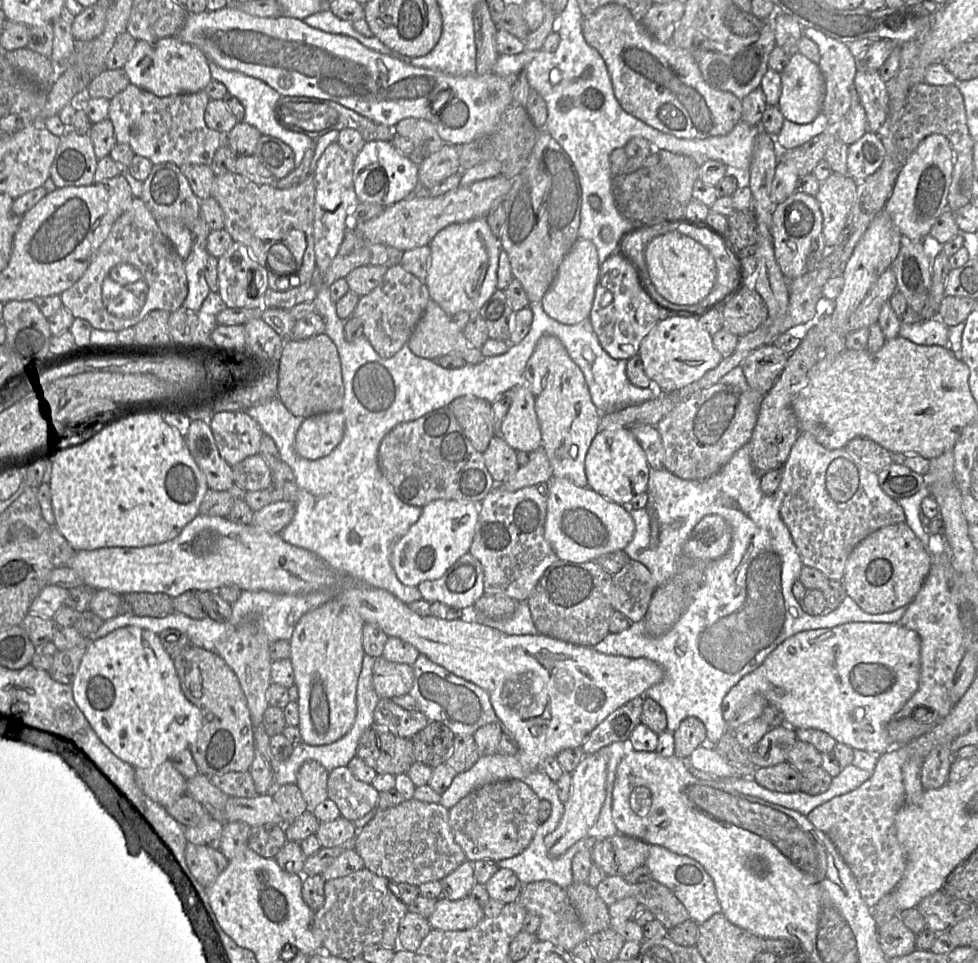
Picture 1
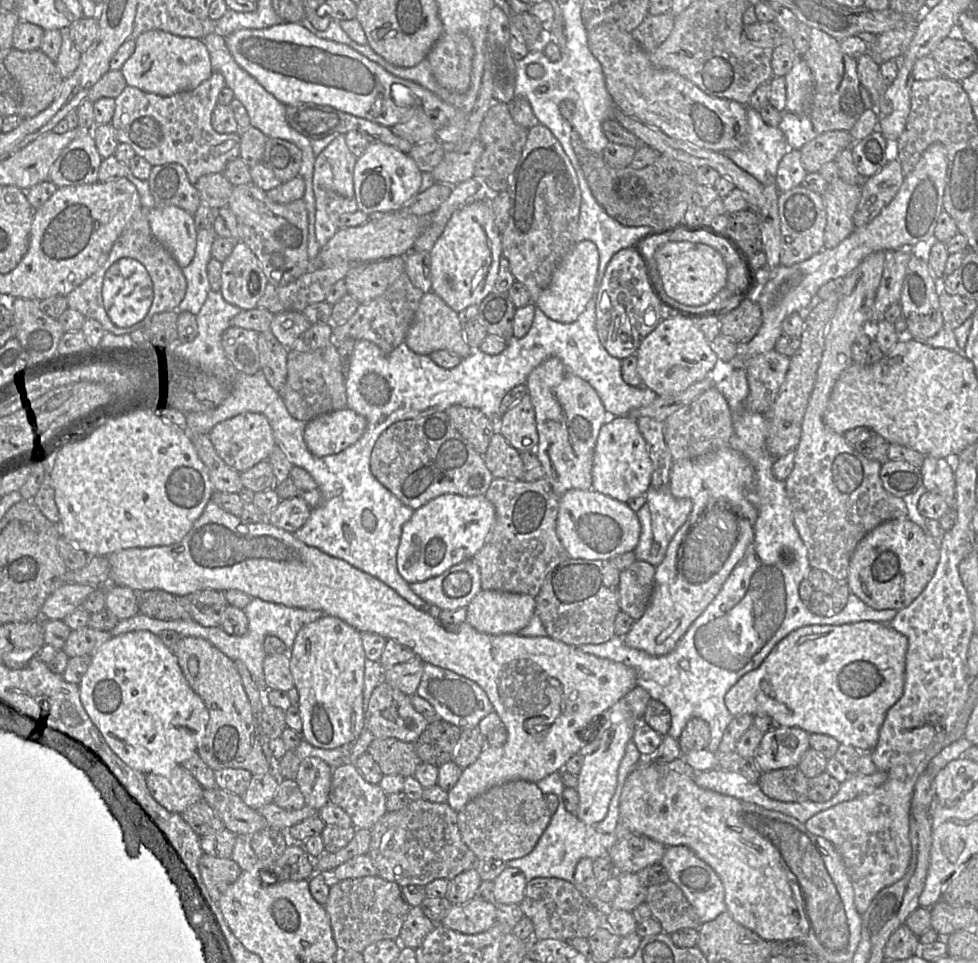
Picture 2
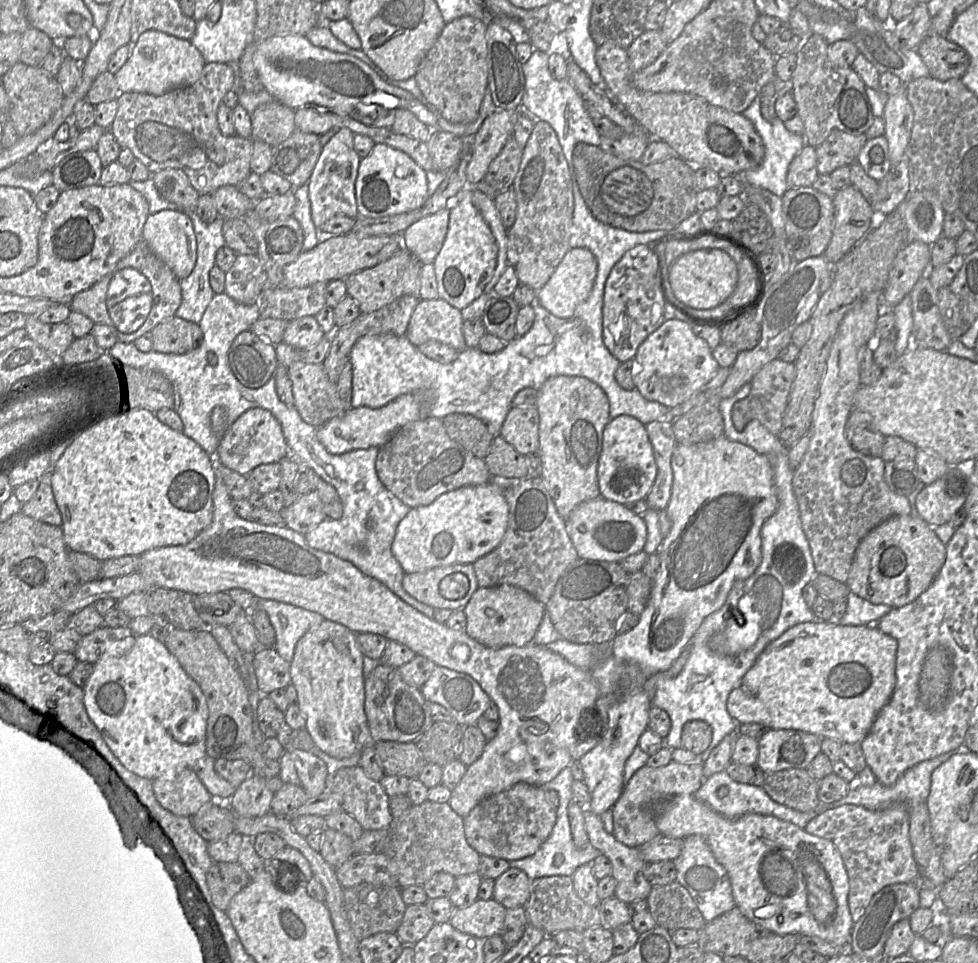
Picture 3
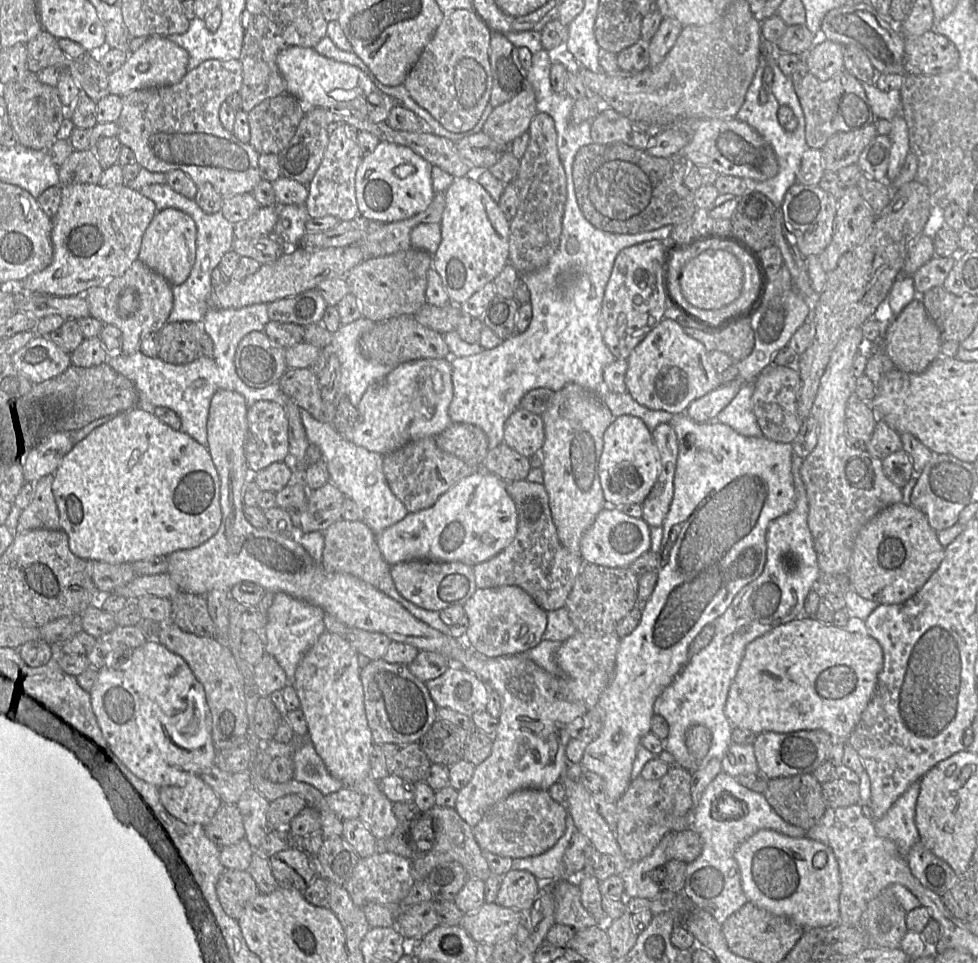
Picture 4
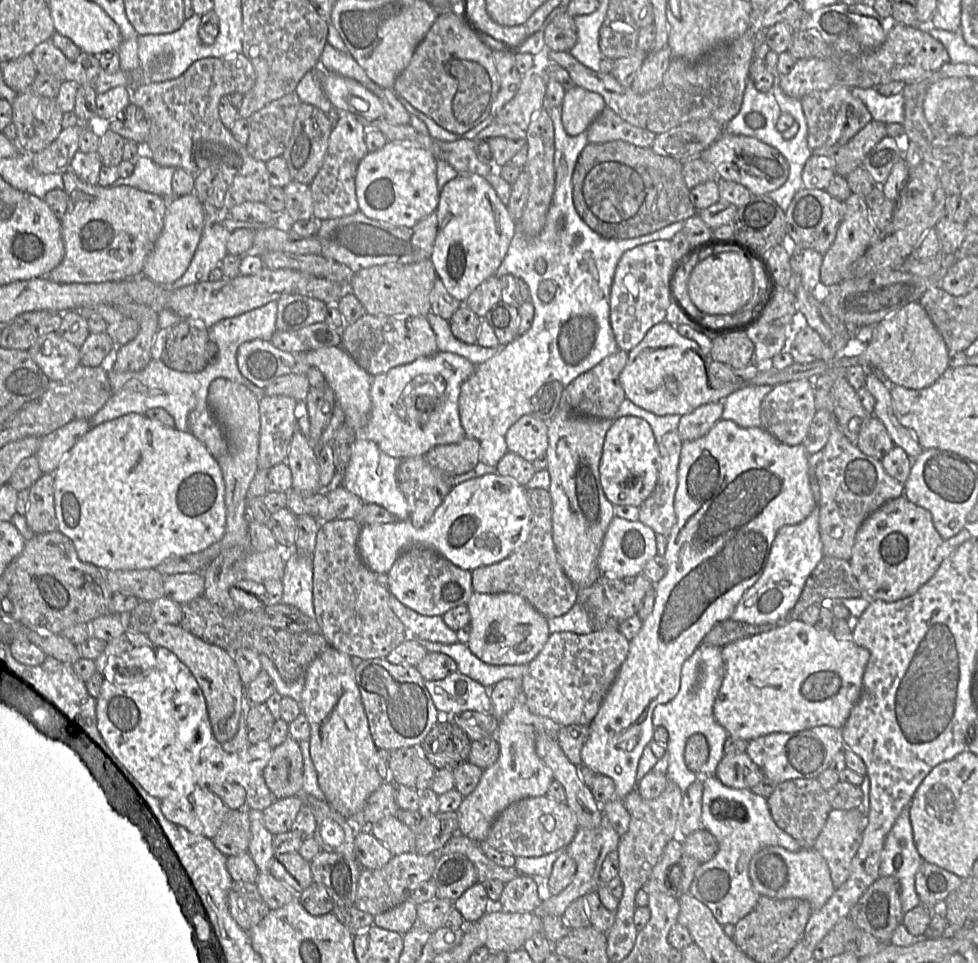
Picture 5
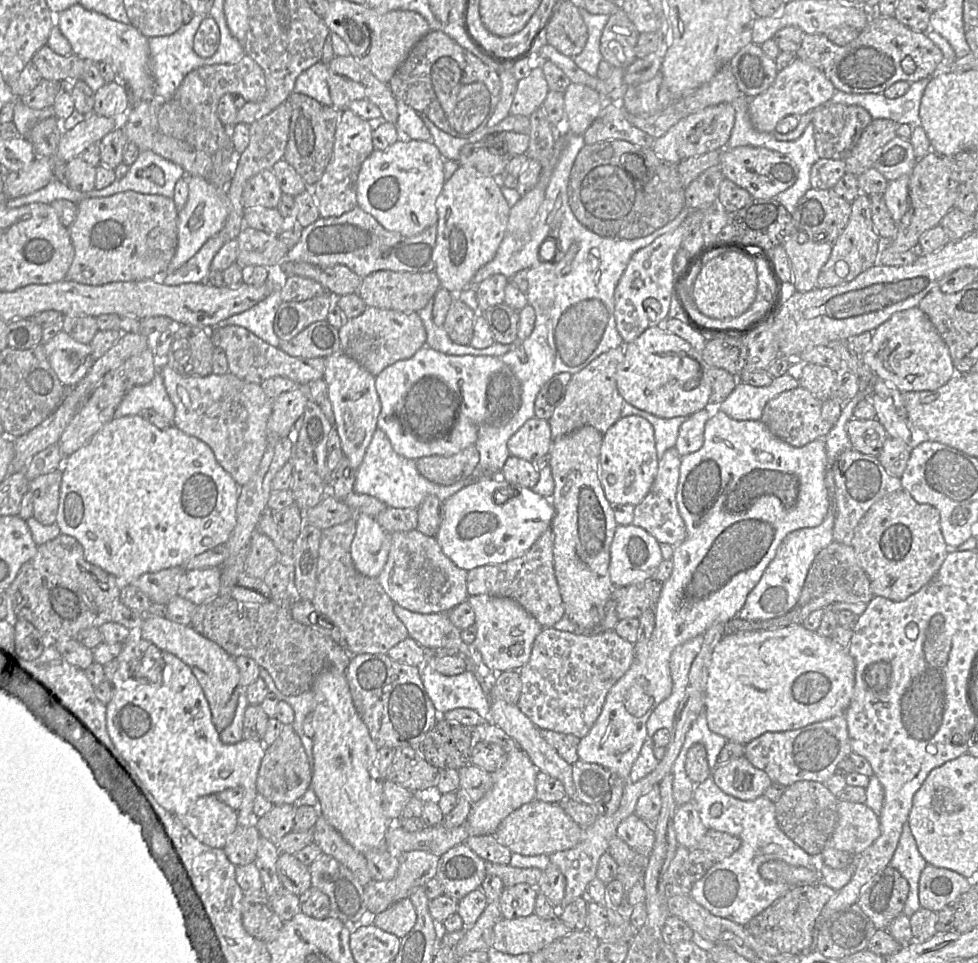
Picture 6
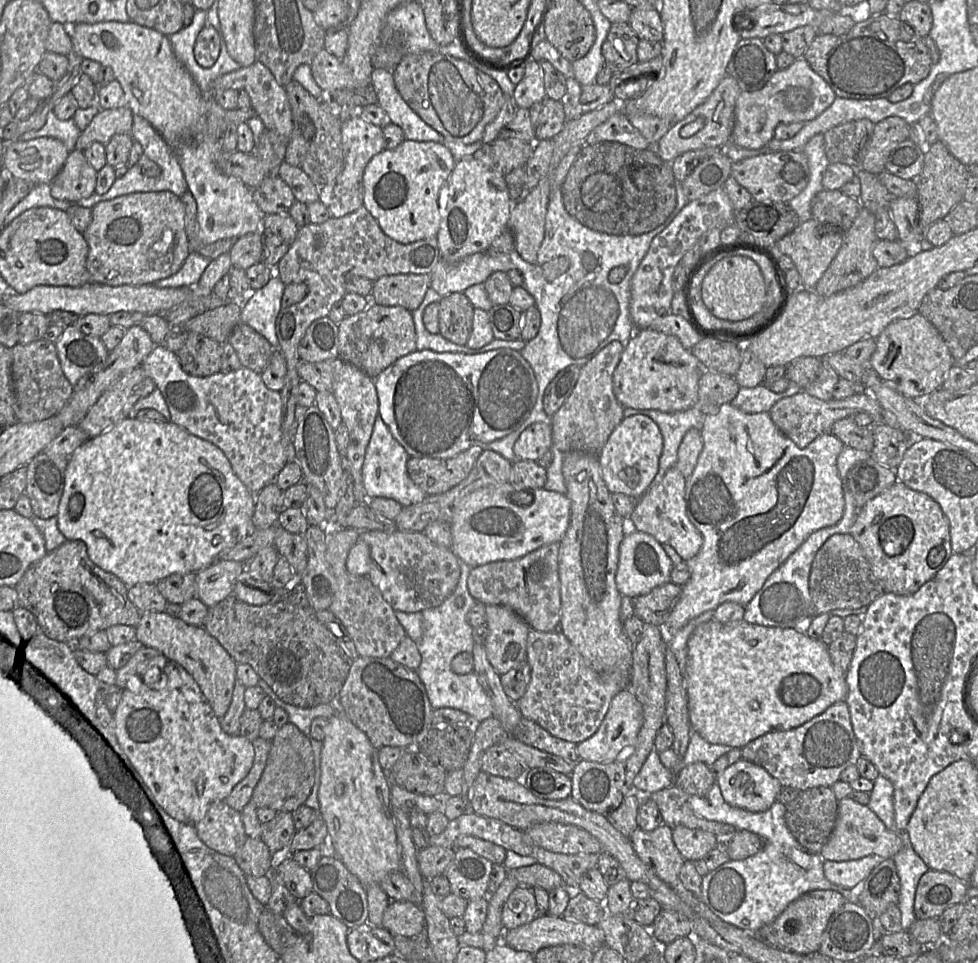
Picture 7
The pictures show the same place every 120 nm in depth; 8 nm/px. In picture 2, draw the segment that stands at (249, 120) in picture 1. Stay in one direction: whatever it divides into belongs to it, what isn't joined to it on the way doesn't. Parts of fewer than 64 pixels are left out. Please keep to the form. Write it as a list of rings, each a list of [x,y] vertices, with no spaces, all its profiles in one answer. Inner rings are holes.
[[[208,33],[204,36],[203,41],[210,54],[213,72],[219,72],[224,76],[226,86],[232,89],[234,98],[241,101],[246,108],[250,118],[250,125],[259,129],[267,138],[280,138],[289,141],[301,150],[302,163],[299,176],[303,178],[305,183],[302,199],[305,202],[308,213],[308,255],[311,260],[315,259],[321,250],[315,233],[316,204],[312,188],[315,158],[342,133],[333,133],[322,139],[311,141],[289,125],[286,118],[286,105],[278,101],[254,77],[239,66],[225,44],[225,37],[215,33]]]

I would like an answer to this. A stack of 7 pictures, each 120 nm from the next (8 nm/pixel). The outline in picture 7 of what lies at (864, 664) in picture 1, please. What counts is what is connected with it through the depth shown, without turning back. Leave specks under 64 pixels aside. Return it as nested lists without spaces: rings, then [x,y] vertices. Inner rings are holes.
[[[715,619],[700,624],[687,644],[684,669],[687,708],[691,729],[711,744],[742,749],[768,732],[796,728],[832,704],[845,701],[845,674],[836,671],[828,646],[793,628],[751,624],[743,619],[723,624]]]

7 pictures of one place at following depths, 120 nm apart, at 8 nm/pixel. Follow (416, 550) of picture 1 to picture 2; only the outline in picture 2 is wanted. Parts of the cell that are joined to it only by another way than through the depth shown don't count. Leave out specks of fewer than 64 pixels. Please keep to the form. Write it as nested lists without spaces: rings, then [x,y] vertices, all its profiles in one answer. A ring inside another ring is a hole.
[[[447,493],[431,499],[414,510],[411,518],[402,527],[397,551],[398,572],[408,583],[420,582],[438,576],[466,559],[471,559],[485,544],[494,526],[495,517],[494,505],[485,495],[468,497]]]

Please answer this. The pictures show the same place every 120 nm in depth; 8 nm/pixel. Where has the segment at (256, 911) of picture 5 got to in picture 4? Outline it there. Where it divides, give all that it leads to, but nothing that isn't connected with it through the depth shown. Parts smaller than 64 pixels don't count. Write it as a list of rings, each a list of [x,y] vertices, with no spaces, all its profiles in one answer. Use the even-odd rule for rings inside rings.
[[[225,869],[217,884],[218,898],[224,911],[236,920],[259,893],[257,884],[248,870]]]

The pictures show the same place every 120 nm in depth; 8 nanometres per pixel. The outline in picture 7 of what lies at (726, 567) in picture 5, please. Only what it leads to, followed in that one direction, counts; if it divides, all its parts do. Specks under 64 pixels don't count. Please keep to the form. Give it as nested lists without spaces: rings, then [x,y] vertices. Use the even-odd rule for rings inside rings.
[[[725,403],[720,407],[717,414],[704,417],[701,436],[703,439],[703,449],[699,455],[694,471],[685,481],[684,497],[687,516],[702,535],[703,543],[699,552],[693,558],[686,561],[690,571],[690,578],[682,586],[681,596],[663,625],[666,632],[679,630],[693,618],[698,617],[706,611],[715,610],[724,602],[735,602],[746,606],[761,589],[770,574],[796,551],[813,532],[835,525],[841,520],[844,513],[845,500],[842,480],[837,468],[837,458],[843,450],[844,444],[832,433],[822,434],[807,447],[800,449],[777,428],[768,412],[748,414],[735,408],[731,403]],[[631,688],[617,693],[612,699],[609,709],[598,730],[590,738],[577,744],[580,760],[610,763],[624,756],[636,743],[643,724],[643,708]]]

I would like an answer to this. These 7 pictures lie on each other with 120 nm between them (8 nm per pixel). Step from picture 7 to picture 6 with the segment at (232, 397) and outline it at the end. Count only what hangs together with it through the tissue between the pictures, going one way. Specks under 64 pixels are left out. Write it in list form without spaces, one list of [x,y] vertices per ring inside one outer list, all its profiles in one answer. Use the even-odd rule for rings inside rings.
[[[162,362],[158,371],[175,407],[172,425],[207,444],[235,482],[239,486],[247,484],[257,472],[268,446],[267,422],[274,399],[269,398],[259,384],[243,381],[231,373],[188,377]]]

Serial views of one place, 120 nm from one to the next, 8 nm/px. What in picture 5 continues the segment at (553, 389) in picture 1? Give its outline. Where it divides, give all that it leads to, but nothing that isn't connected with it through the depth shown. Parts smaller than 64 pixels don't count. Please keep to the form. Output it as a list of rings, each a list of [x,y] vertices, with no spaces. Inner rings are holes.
[[[558,411],[548,421],[547,470],[550,475],[548,492],[552,502],[552,539],[557,560],[566,576],[577,589],[593,584],[601,575],[597,560],[604,535],[614,515],[614,505],[606,498],[599,474],[599,464],[606,433],[613,419],[577,415]]]

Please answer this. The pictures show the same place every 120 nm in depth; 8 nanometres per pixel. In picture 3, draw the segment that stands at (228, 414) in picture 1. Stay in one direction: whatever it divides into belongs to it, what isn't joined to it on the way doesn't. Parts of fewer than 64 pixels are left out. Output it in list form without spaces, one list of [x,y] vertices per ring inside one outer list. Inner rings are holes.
[[[255,407],[245,411],[227,428],[219,440],[215,460],[232,471],[248,475],[261,464],[280,463],[289,455],[280,422],[270,411]]]

